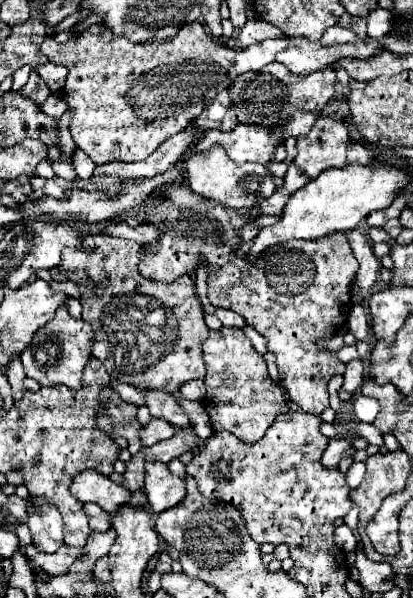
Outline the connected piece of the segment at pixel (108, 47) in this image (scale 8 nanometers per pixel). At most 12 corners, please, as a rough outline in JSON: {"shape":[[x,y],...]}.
{"shape":[[103,24],[41,52],[75,144],[145,160],[231,82],[311,74],[383,50],[265,40],[233,50],[185,24],[131,42]]}

